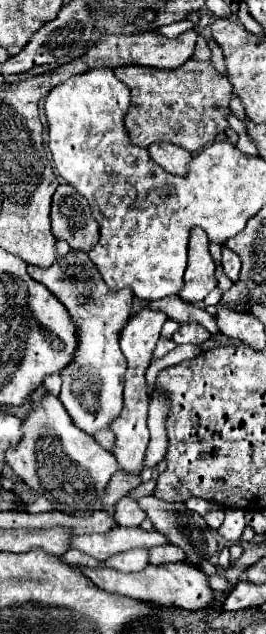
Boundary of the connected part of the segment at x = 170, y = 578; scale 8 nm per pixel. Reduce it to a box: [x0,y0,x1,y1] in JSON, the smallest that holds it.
[78,562,214,610]

